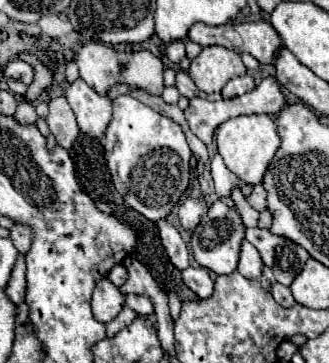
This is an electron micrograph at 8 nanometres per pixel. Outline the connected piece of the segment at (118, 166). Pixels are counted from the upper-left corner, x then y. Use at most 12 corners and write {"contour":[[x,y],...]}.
{"contour":[[113,101],[105,161],[125,203],[165,219],[189,185],[181,127]]}

